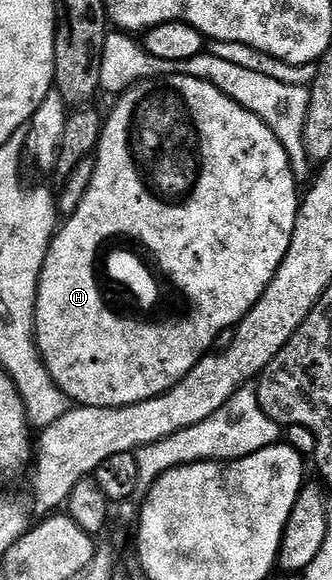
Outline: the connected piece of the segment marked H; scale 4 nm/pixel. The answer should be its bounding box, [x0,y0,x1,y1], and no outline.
[35,73,301,408]

